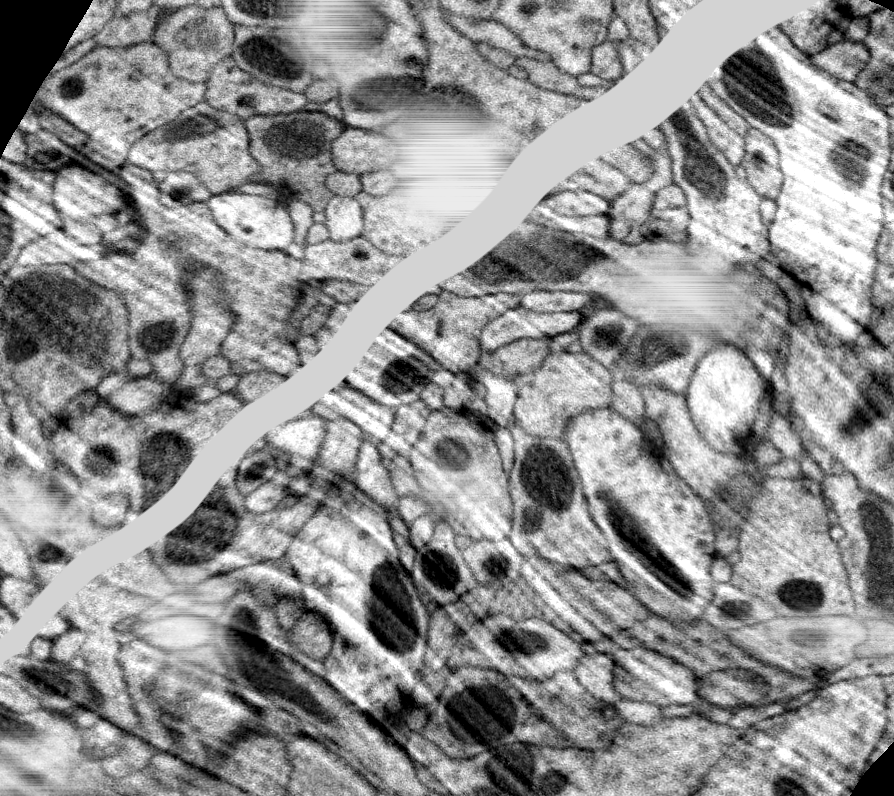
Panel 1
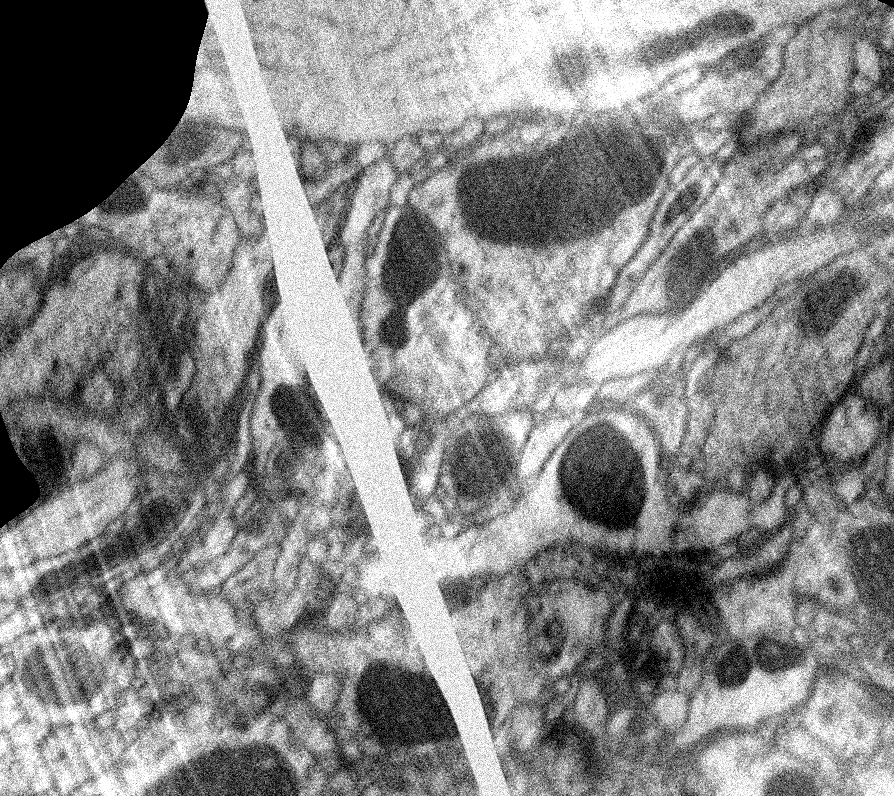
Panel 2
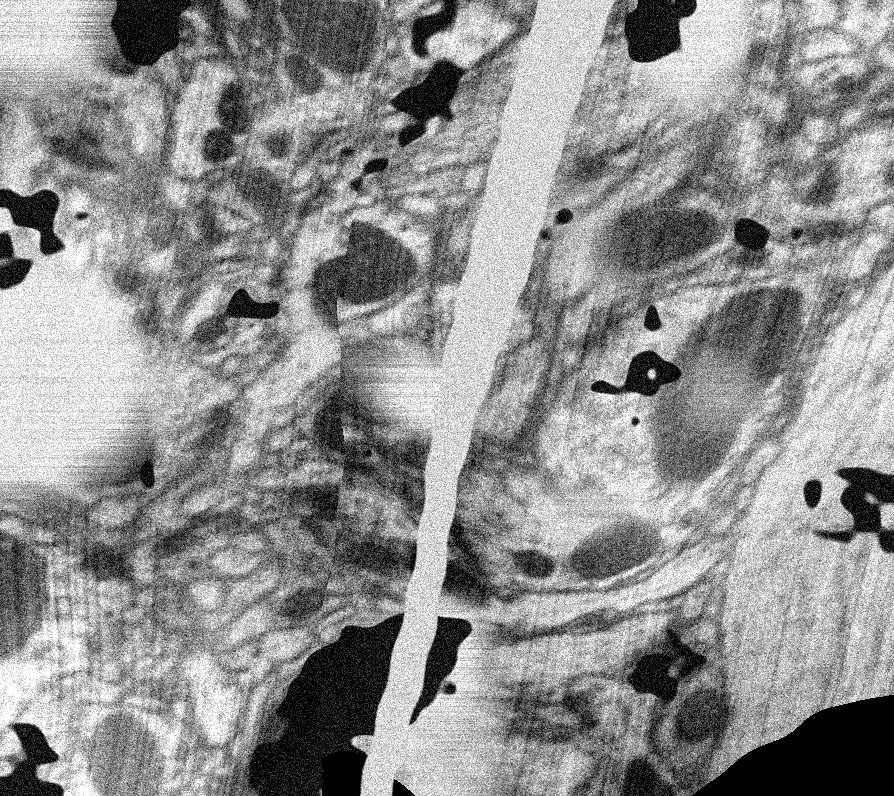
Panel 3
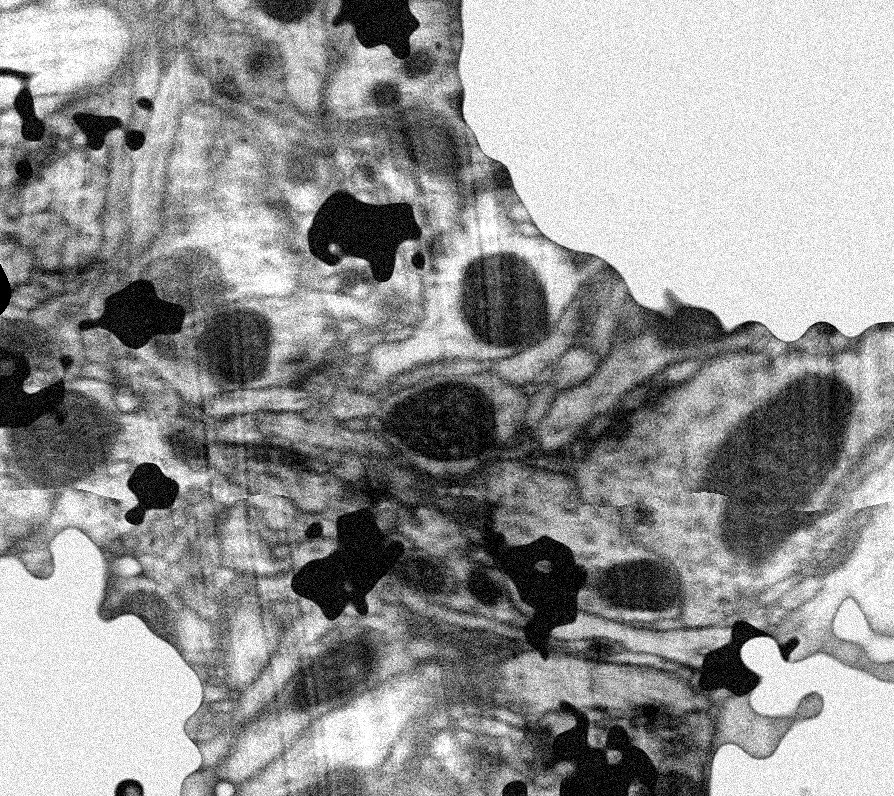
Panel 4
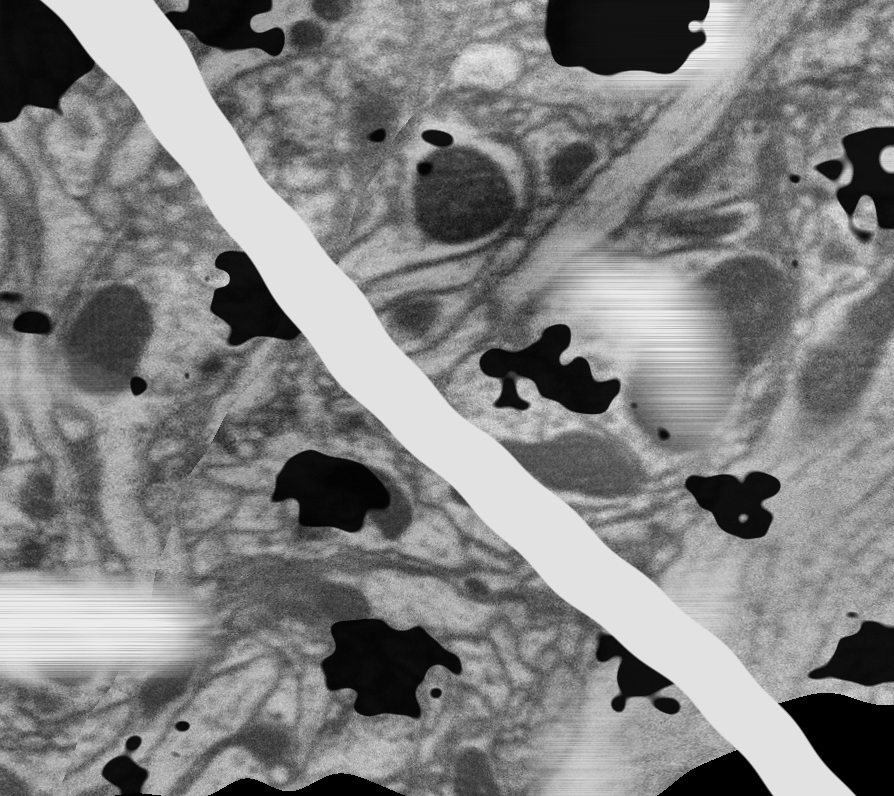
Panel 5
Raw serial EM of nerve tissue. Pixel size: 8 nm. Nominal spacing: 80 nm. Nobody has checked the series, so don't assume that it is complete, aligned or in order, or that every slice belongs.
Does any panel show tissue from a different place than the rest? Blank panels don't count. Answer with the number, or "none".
1

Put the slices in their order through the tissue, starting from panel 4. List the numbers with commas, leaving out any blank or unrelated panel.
4, 3, 2, 5

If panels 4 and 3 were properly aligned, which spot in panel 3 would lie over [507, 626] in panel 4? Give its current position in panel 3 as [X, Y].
[497, 621]

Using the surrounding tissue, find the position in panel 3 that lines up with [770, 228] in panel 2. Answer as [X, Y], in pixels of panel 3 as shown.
[732, 162]

